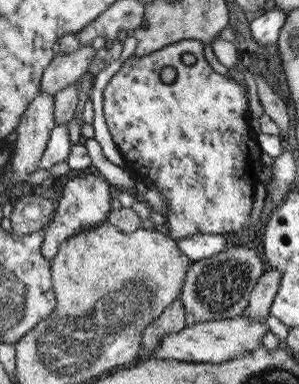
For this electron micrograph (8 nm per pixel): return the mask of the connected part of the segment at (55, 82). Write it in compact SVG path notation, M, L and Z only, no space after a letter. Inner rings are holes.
M78 44L78 50L72 54L58 54L54 62L50 62L46 74L42 74L42 88L50 94L58 94L70 84L76 84L86 72L90 62L96 58L96 50L90 44Z

